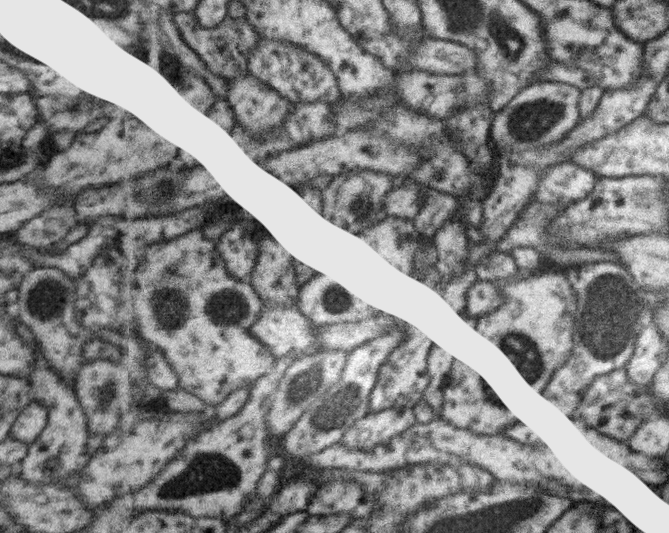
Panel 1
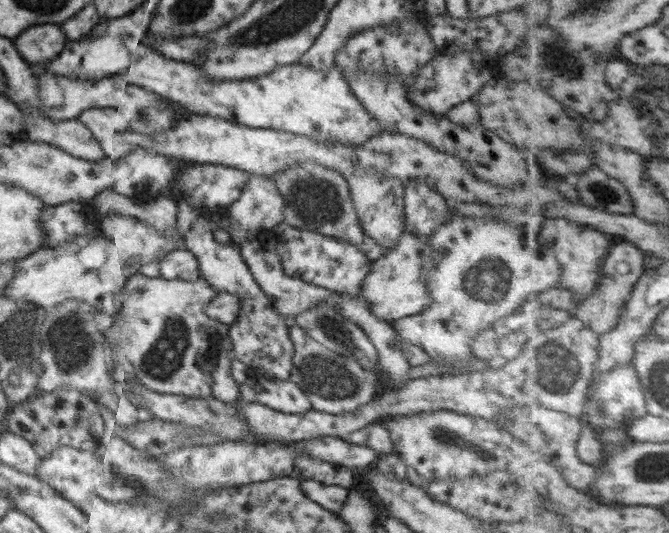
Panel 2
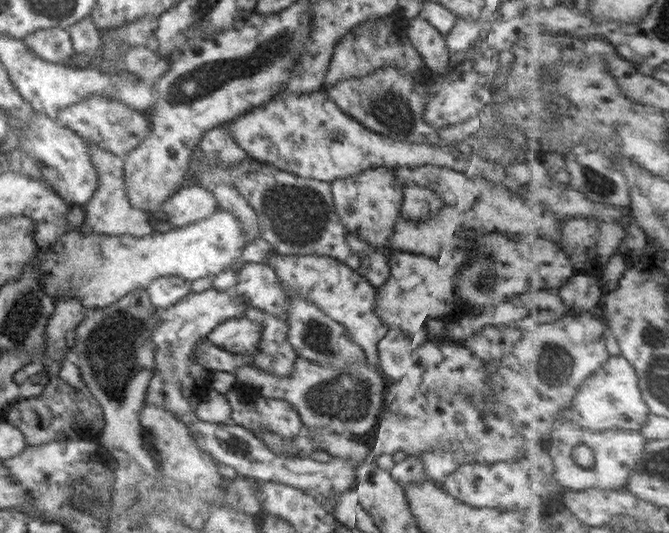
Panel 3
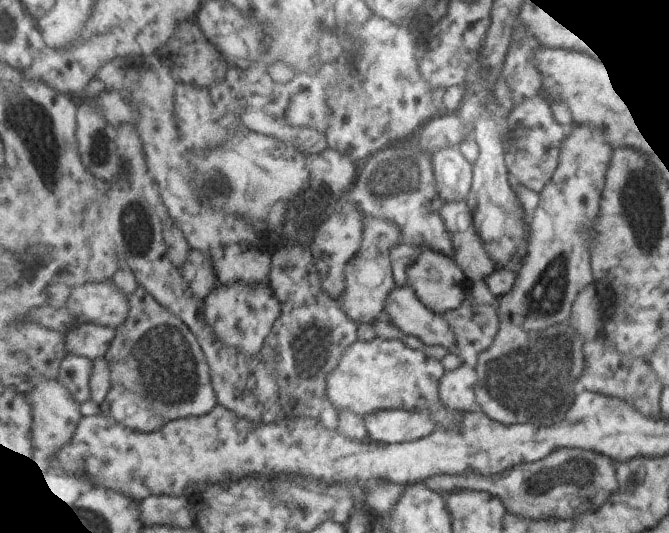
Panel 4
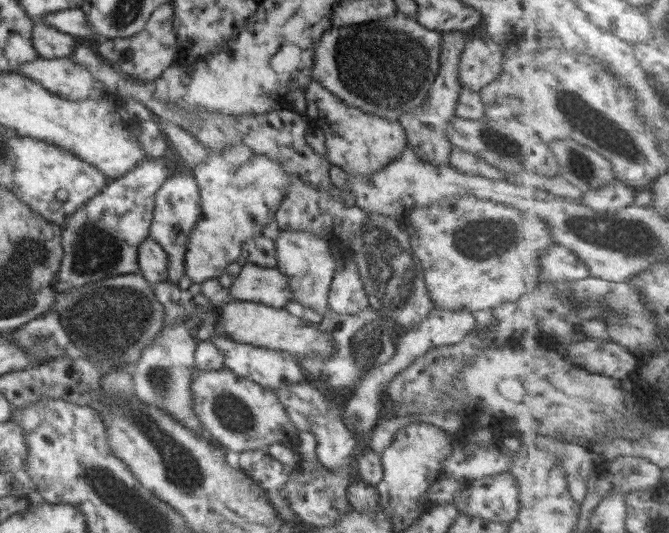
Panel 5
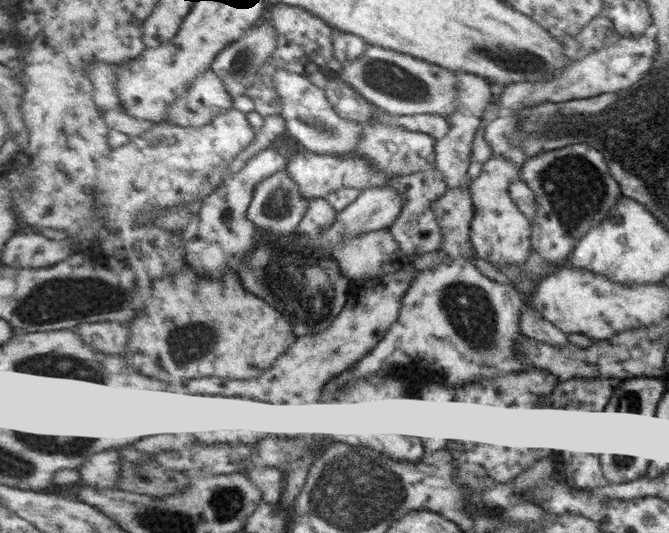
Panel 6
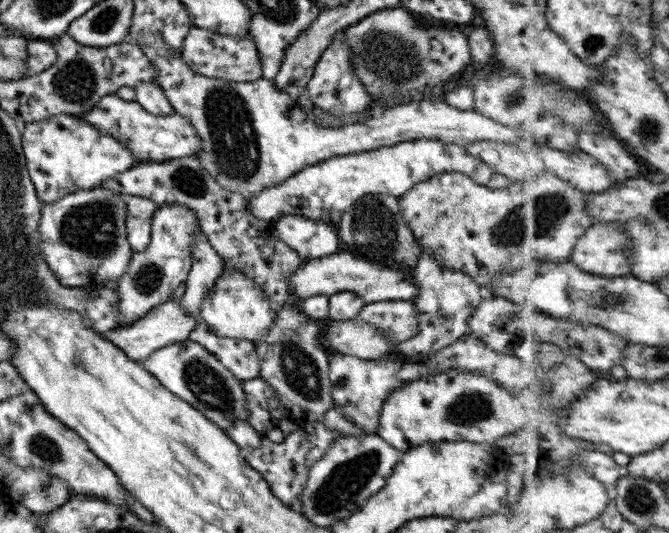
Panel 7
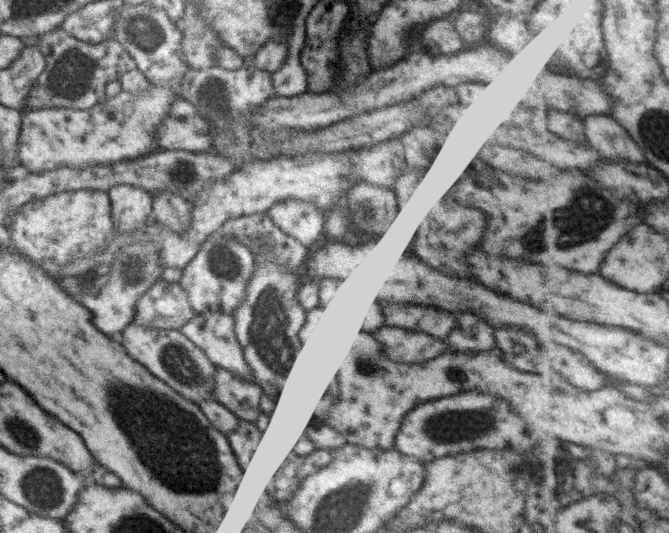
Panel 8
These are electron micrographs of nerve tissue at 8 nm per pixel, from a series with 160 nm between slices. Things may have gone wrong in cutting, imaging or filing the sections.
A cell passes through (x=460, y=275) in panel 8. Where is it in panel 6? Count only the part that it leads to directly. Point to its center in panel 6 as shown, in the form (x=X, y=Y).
(x=218, y=238)

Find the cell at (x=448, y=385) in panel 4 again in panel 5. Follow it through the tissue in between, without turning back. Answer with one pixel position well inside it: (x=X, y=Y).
(x=152, y=260)

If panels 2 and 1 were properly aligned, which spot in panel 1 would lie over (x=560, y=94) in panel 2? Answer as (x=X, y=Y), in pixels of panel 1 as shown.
(x=95, y=125)

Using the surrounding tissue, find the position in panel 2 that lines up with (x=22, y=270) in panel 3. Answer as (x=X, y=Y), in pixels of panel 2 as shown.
(x=23, y=270)

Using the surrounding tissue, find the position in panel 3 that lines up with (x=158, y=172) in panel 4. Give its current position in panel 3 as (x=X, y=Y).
(x=528, y=193)

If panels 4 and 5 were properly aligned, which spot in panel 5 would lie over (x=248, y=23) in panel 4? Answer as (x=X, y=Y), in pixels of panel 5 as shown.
(x=569, y=375)

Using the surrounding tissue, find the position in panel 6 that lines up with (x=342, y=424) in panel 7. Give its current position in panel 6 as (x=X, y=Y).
(x=275, y=103)

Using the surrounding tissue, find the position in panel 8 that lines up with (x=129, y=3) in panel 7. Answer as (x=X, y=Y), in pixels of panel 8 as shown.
(x=123, y=0)

